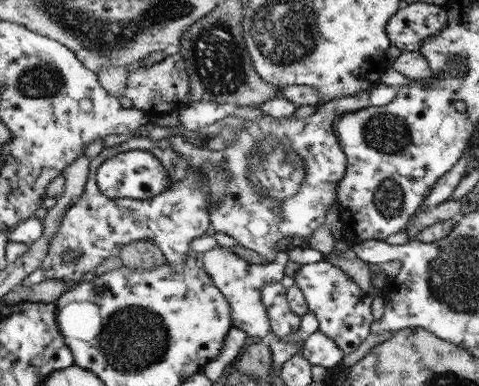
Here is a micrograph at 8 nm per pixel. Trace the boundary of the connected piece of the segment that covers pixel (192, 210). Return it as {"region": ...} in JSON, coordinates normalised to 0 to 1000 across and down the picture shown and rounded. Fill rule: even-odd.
{"region":[[[301,347],[278,355],[244,381],[215,386],[207,402],[190,412],[180,472],[173,505],[138,544],[117,606],[104,617],[100,655],[86,694],[50,720],[46,736],[67,741],[100,720],[169,728],[175,710],[184,705],[196,710],[200,692],[217,668],[246,666],[251,645],[273,624],[313,622],[338,648],[351,687],[390,692],[403,679],[388,663],[395,642],[401,642],[397,627],[441,598],[434,526],[422,490],[422,474],[430,469],[422,466],[411,446],[401,446],[392,435],[390,420],[357,386],[357,370],[347,360],[315,365]],[[280,386],[311,391],[313,402],[326,407],[353,446],[361,479],[313,518],[221,513],[200,479],[198,456],[205,433],[221,412]],[[146,645],[167,653],[169,666],[154,679],[134,679],[127,661]]]}

